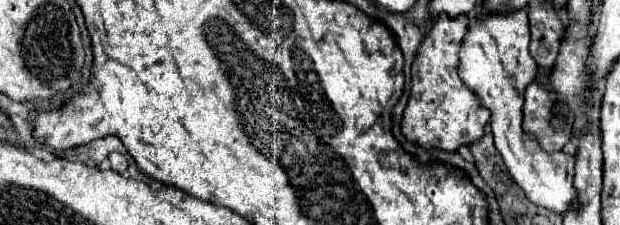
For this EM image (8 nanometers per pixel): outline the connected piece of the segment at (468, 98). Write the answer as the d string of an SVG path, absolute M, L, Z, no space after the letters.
M466 16L436 18L412 62L412 90L404 108L400 132L406 140L426 150L456 152L460 146L470 146L484 136L484 126L490 118L490 112L480 106L474 92L458 76L458 48L462 46L466 28Z

